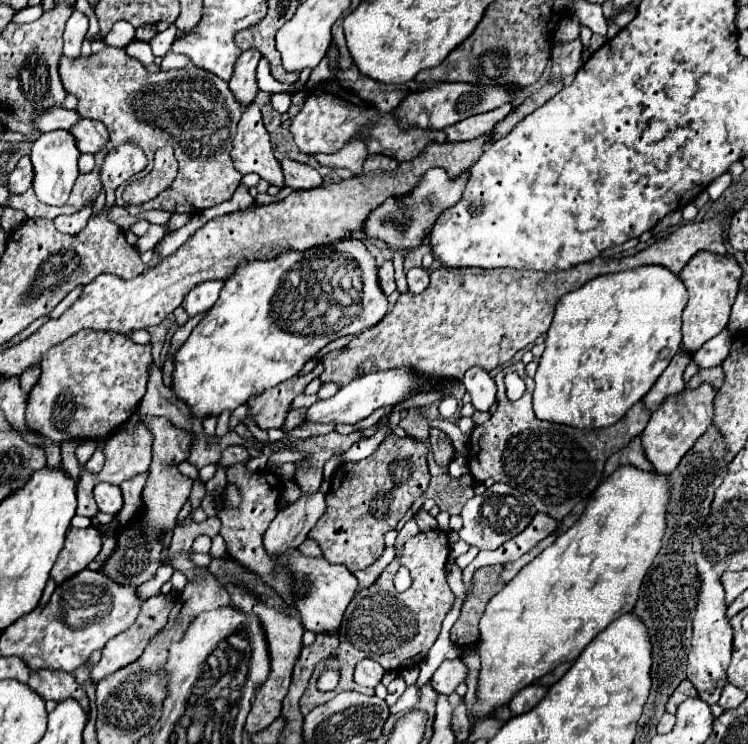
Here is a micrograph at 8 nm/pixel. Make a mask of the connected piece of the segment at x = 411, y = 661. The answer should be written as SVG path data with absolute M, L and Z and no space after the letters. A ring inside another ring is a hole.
M430 531L430 533L418 533L410 537L404 543L404 555L400 561L392 561L376 583L370 587L358 591L354 595L354 601L346 609L346 617L342 621L340 629L340 647L336 653L336 659L328 659L326 663L320 663L314 669L314 675L310 679L310 685L300 699L300 711L306 715L314 707L330 701L342 691L358 691L364 695L374 695L372 689L360 687L354 683L354 667L360 659L376 659L384 669L404 669L422 663L428 649L434 645L434 641L440 635L442 621L446 613L452 609L456 595L448 587L446 577L446 559L450 553L448 535L442 531ZM398 565L408 567L412 575L412 585L404 593L396 593L394 589L394 575L398 571ZM324 669L336 669L340 673L338 687L332 691L320 691L318 689L318 677Z

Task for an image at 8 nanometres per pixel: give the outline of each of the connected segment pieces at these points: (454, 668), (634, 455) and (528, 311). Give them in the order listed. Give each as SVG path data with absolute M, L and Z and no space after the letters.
M460 657L456 659L446 659L438 669L436 673L432 675L432 687L438 691L438 693L444 693L444 695L450 695L456 691L456 687L460 683L466 681L466 675L468 675L468 667L464 665L464 661Z
M636 435L628 445L626 449L620 449L618 453L614 453L608 461L606 461L606 471L604 471L604 477L608 477L618 465L624 465L624 463L632 463L640 469L646 469L646 471L652 471L652 463L646 459L644 455L644 449L642 449L642 441L640 441L642 435Z
M724 209L712 219L706 221L692 221L682 227L678 227L674 233L668 237L656 241L648 249L624 257L620 261L604 261L598 263L598 259L580 263L568 271L558 271L558 273L538 273L538 271L528 271L528 269L500 269L500 271L458 271L458 269L438 269L430 273L430 285L426 287L424 293L412 295L402 293L400 299L396 301L394 309L372 329L366 329L358 337L354 337L346 347L334 349L322 357L324 363L324 373L320 375L322 383L336 383L336 385L346 385L352 379L372 373L372 371L388 371L388 369L400 369L408 367L416 371L418 375L428 377L428 381L448 381L448 379L462 379L464 373L478 365L487 372L504 365L510 361L520 349L526 345L534 343L540 335L544 335L552 323L552 313L556 307L556 301L578 287L582 287L586 281L602 275L602 273L612 273L612 271L624 271L624 269L634 269L640 265L664 265L676 273L680 273L686 265L686 261L696 255L698 251L714 251L724 255L724 223L732 215L730 209Z

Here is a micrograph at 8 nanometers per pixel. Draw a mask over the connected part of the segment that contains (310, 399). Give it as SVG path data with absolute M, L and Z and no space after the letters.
M301 394L293 400L289 411L295 410L295 409L301 409L301 408L308 408L318 400L319 400L319 397L316 394L314 395Z

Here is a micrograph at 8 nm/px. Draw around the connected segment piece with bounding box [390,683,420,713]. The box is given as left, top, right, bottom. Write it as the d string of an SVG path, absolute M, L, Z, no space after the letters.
M414 683L414 685L408 685L406 691L402 693L402 697L398 699L396 705L390 707L390 713L400 713L400 711L410 711L418 705L418 695L420 695L420 687Z

